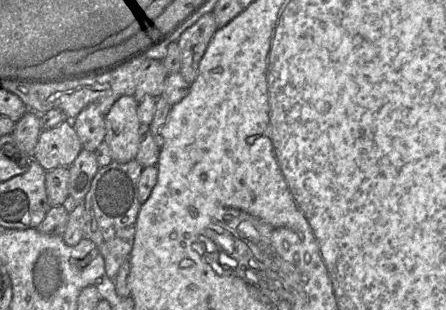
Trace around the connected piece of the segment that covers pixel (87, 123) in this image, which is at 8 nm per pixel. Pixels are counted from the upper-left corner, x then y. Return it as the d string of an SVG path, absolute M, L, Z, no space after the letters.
M91 103L83 108L72 121L81 141L82 149L96 151L98 146L105 141L105 116L99 106Z

